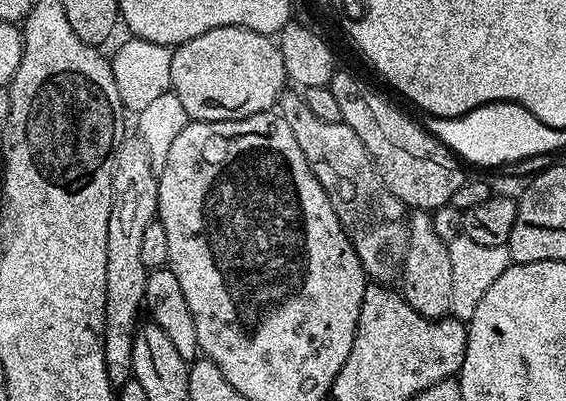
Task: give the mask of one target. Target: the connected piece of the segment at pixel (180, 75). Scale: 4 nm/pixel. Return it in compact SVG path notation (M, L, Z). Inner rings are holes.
M216 27L182 43L171 57L171 89L179 101L183 101L183 109L187 109L190 120L199 123L231 121L268 111L280 100L286 87L283 57L276 42L270 36L246 27Z

